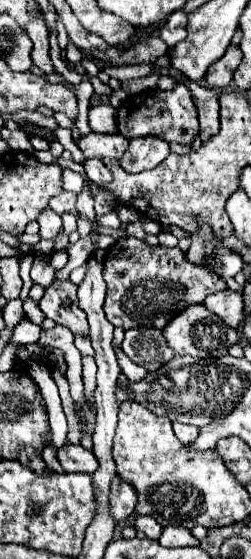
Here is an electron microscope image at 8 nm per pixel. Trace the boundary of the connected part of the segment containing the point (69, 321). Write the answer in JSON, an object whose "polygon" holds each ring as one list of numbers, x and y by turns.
{"polygon":[[56,280,40,300,40,310,46,318,72,330,74,336,88,336,88,318,76,302,76,288,70,280]]}

